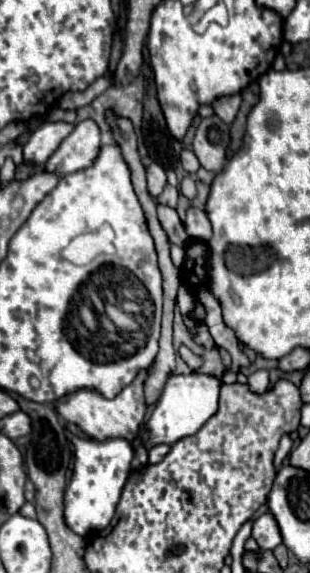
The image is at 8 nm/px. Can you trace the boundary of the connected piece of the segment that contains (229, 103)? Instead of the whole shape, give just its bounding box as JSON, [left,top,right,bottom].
[212,93,242,125]

